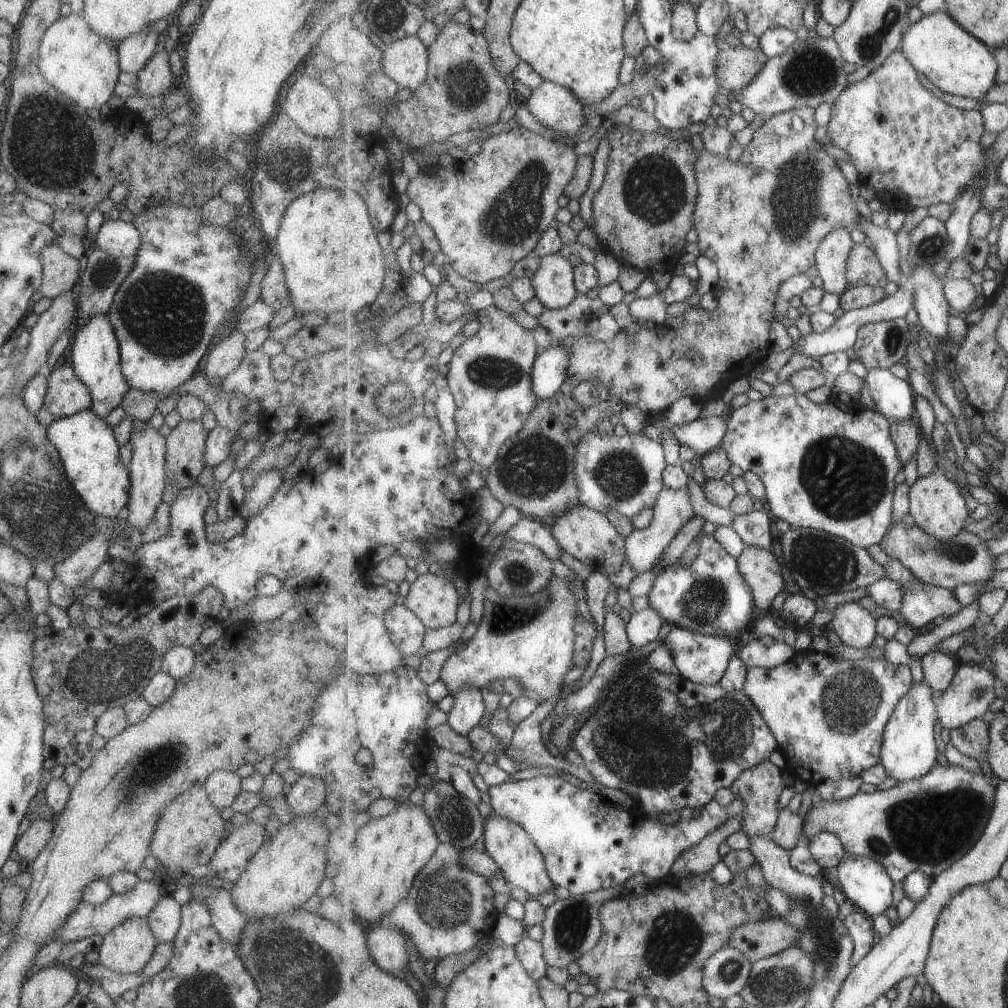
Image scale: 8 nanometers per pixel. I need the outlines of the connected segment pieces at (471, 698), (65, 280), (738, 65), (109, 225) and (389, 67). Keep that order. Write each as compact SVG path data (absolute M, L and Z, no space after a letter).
M465 688L454 694L454 705L447 713L447 722L459 734L472 736L485 716L485 698L480 688Z
M57 245L43 246L39 260L42 270L40 292L47 298L57 298L71 291L80 275L77 259Z
M745 46L721 48L715 72L719 86L722 86L723 92L740 93L755 80L767 60L769 57L763 49L751 50Z
M120 219L105 220L99 226L95 244L101 252L115 258L131 258L131 256L135 256L139 248L139 232L133 228L131 223L123 222Z
M419 36L405 37L384 44L383 72L401 87L413 92L427 82L430 69L430 49Z

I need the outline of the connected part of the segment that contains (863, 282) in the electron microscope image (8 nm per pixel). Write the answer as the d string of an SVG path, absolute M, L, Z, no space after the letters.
M863 243L855 244L848 260L847 280L851 287L874 286L883 288L888 278L876 250Z

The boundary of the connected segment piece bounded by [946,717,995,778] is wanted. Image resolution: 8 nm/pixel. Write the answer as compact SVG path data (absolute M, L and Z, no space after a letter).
M977 717L958 729L948 730L946 737L962 754L975 758L985 778L993 776L995 772L987 758L987 746L991 742L990 722Z

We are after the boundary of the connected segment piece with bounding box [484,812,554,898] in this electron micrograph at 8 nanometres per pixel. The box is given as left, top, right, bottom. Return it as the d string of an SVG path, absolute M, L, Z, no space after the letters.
M493 812L484 825L485 852L499 864L507 881L528 892L532 898L553 888L554 882L548 873L546 858L523 826L499 816L497 812Z

